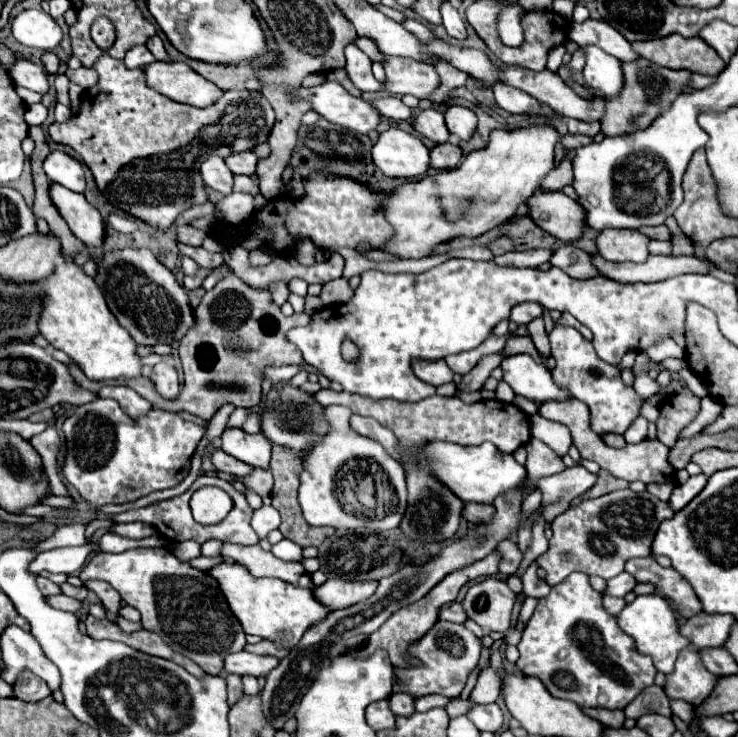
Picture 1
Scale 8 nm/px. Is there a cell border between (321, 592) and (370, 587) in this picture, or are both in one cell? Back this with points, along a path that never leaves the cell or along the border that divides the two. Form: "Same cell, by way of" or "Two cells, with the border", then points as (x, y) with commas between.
Same cell, by way of (345, 598)

